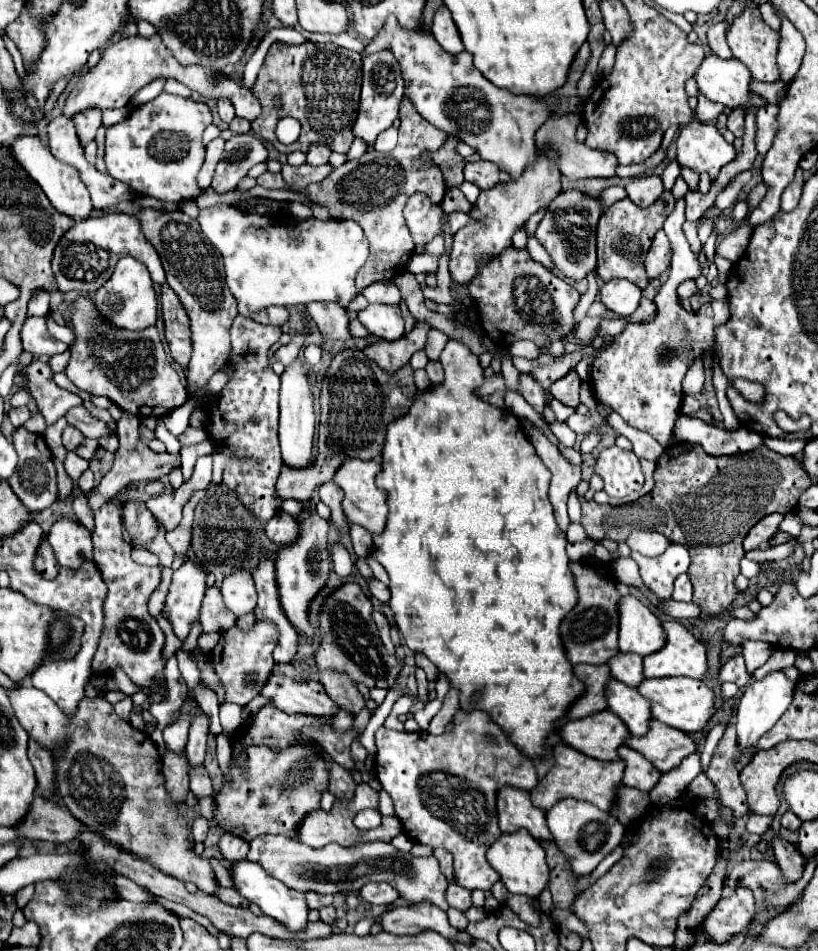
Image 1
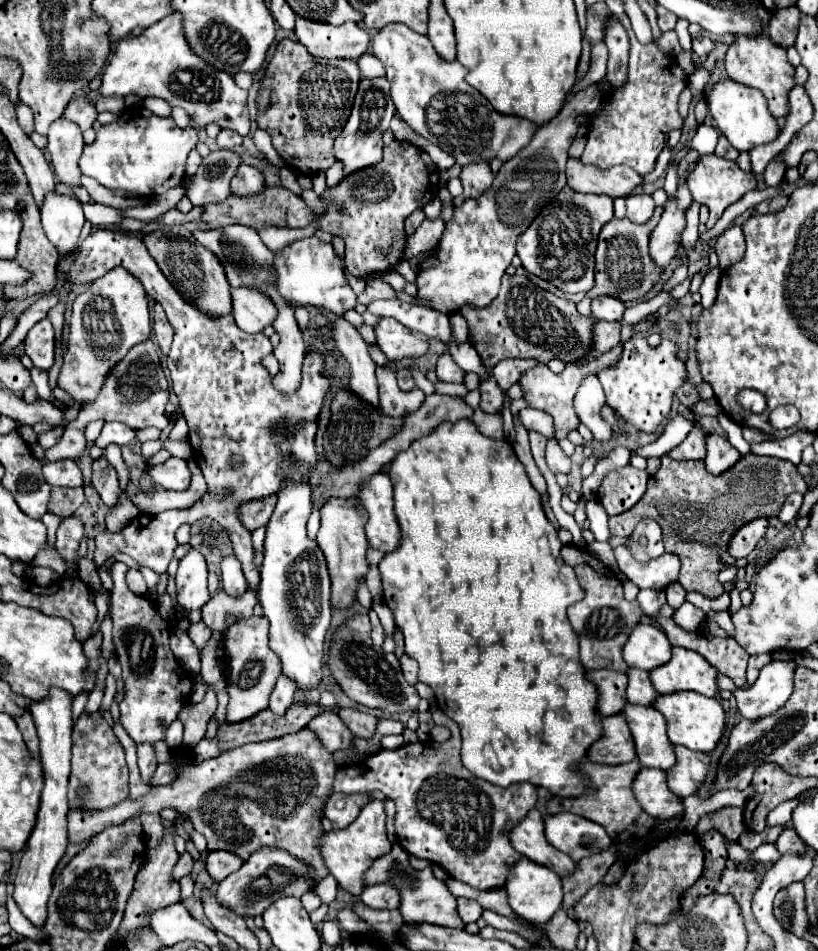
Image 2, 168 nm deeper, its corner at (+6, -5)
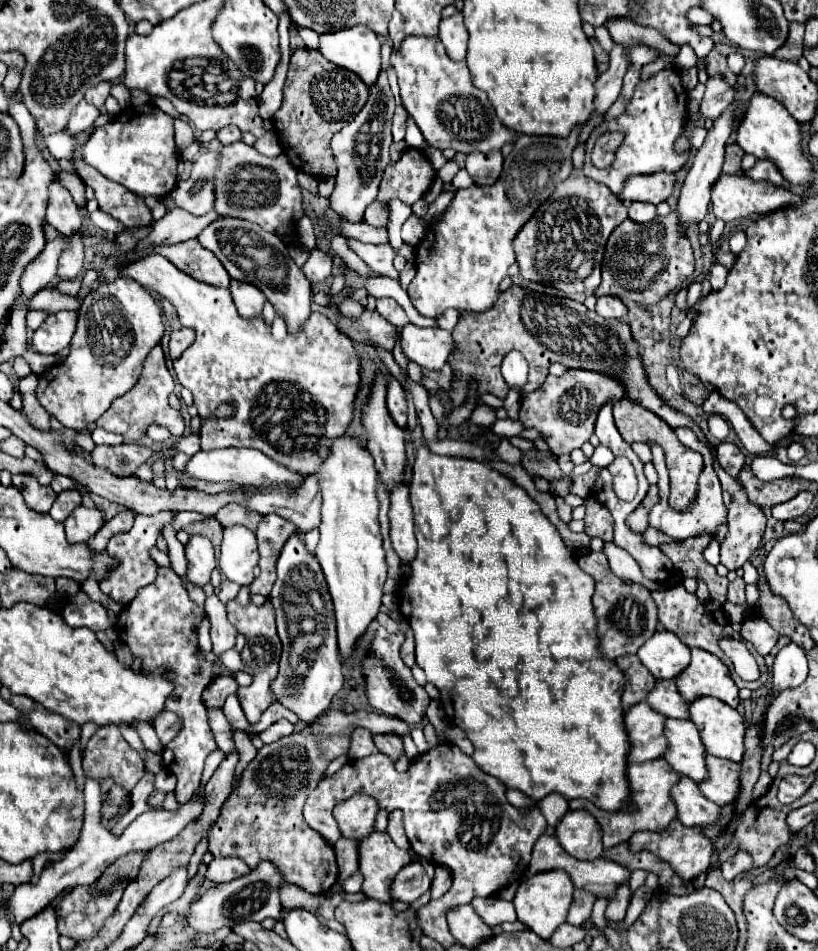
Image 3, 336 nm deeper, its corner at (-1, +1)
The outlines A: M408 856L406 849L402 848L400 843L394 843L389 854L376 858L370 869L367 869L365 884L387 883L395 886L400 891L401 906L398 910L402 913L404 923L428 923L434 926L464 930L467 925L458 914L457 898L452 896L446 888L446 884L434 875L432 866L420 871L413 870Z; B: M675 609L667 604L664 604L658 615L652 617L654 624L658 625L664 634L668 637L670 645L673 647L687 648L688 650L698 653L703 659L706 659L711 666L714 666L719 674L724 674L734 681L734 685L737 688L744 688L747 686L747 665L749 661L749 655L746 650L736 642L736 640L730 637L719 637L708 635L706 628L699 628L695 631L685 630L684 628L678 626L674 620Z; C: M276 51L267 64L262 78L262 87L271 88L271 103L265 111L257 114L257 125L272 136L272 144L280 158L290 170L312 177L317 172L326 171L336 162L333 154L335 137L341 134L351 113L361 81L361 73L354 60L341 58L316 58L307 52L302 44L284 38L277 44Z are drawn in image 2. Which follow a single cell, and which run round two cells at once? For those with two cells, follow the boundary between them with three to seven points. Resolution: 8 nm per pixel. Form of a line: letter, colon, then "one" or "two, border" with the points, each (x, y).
A: one
B: one
C: one

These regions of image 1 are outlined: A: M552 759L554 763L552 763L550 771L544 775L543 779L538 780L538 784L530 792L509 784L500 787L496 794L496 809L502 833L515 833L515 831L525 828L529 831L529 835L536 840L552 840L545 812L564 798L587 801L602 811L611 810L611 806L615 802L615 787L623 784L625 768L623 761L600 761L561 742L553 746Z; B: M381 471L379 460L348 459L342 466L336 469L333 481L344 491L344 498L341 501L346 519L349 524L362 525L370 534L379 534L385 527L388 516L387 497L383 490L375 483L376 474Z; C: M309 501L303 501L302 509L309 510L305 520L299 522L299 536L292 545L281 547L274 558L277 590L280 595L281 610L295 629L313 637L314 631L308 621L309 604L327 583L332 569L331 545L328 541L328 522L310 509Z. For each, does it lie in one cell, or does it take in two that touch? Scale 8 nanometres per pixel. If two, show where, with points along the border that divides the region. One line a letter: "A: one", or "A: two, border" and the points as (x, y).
A: two, border (529, 792), (530, 801), (544, 812)
B: one
C: one

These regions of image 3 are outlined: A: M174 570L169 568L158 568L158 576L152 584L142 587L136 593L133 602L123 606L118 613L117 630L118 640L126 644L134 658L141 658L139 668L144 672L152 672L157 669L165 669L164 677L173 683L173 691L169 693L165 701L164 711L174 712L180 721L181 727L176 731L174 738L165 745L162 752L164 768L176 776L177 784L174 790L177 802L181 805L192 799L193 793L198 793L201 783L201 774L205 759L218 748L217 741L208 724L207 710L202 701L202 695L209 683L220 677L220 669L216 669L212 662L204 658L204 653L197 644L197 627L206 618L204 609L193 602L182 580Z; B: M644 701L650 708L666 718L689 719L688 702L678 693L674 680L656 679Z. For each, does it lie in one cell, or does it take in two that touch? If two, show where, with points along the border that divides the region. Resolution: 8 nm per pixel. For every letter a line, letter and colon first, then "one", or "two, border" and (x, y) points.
A: one
B: one

